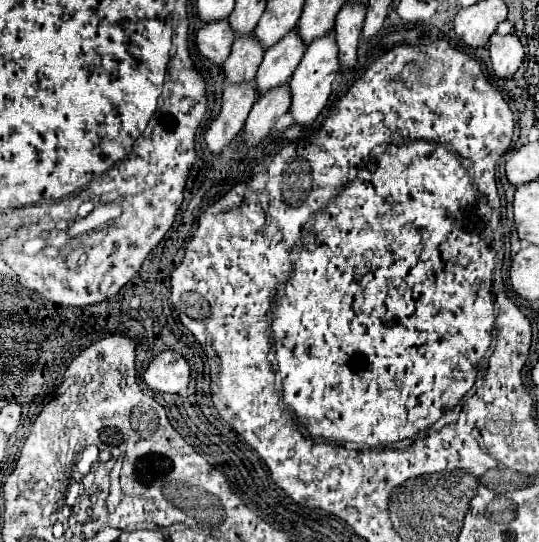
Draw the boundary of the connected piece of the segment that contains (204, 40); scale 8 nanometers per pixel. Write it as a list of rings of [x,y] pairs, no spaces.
[[[228,20],[210,22],[204,24],[196,34],[196,48],[202,54],[202,58],[214,66],[220,66],[232,48],[234,32],[228,24]]]

